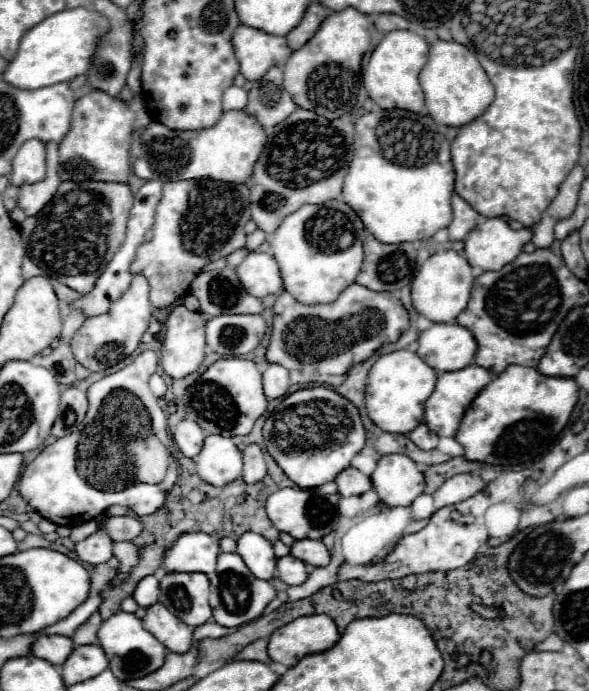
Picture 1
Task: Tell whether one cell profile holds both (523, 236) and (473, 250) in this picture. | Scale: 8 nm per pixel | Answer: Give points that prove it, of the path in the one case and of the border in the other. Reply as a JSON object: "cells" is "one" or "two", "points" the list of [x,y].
{"cells":"one","points":[[505,238],[489,250]]}

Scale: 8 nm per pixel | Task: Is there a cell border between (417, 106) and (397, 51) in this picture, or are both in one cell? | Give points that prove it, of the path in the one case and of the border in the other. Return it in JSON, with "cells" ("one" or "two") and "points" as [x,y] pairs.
{"cells":"one","points":[[410,97]]}

